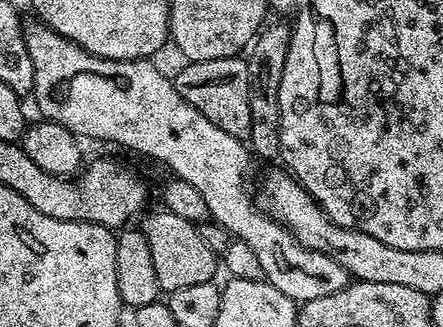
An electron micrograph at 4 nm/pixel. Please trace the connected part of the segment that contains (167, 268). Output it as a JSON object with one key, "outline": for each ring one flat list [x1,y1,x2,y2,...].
{"outline":[[147,212,146,222,140,225,143,235,148,239,148,247,152,250,159,290,169,295,172,291,180,291,180,287,193,287,195,283,214,281,214,272,220,269,220,261,212,247,200,239,198,225,188,219,180,219,180,215,175,213,161,212]]}

